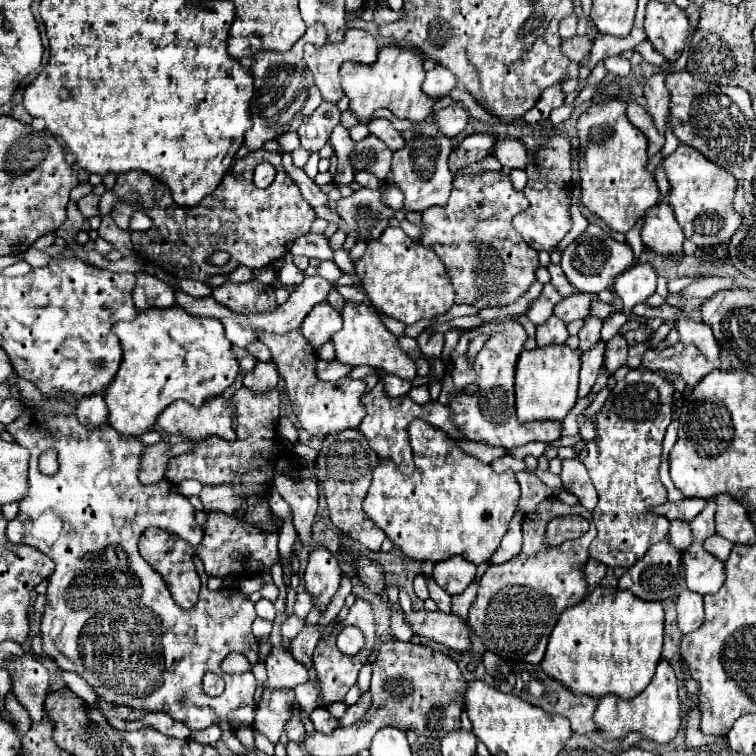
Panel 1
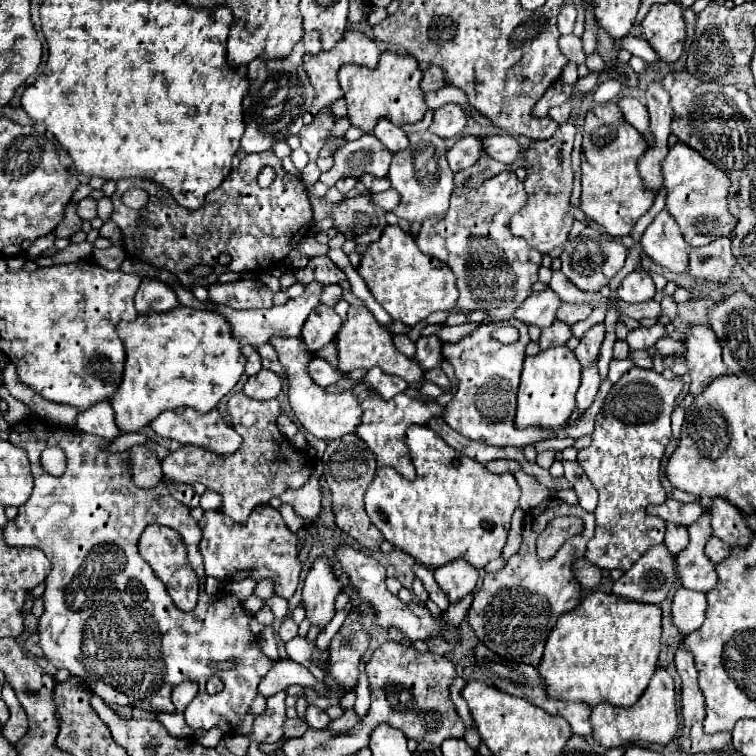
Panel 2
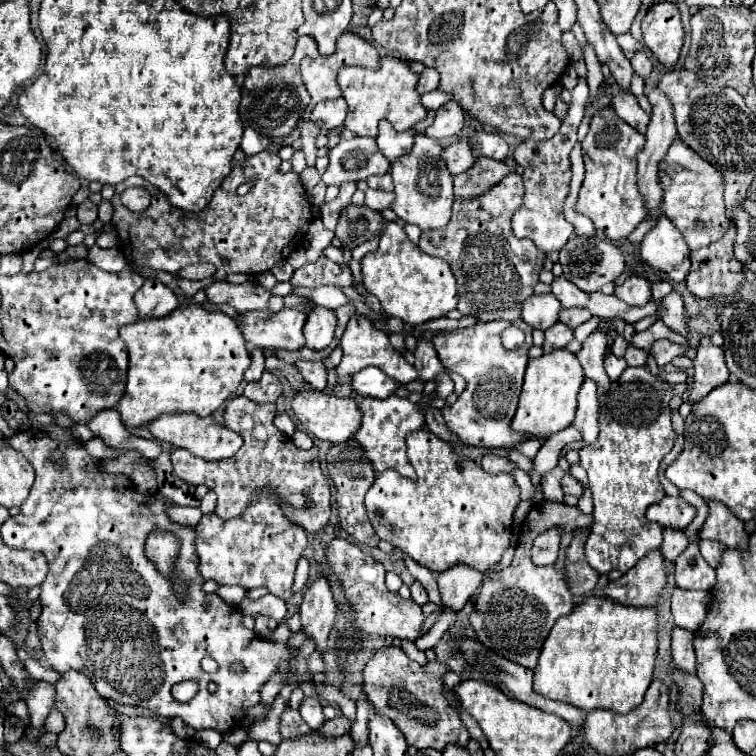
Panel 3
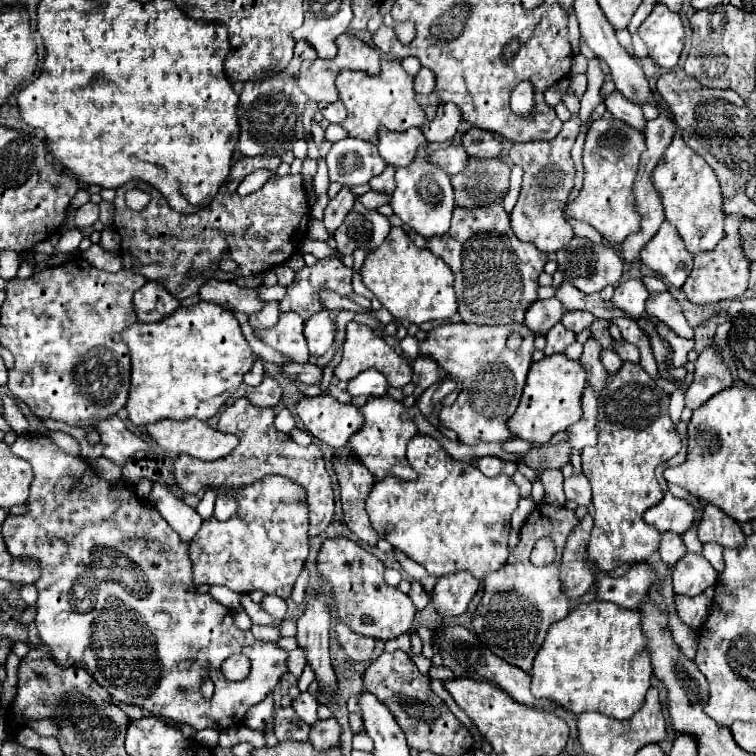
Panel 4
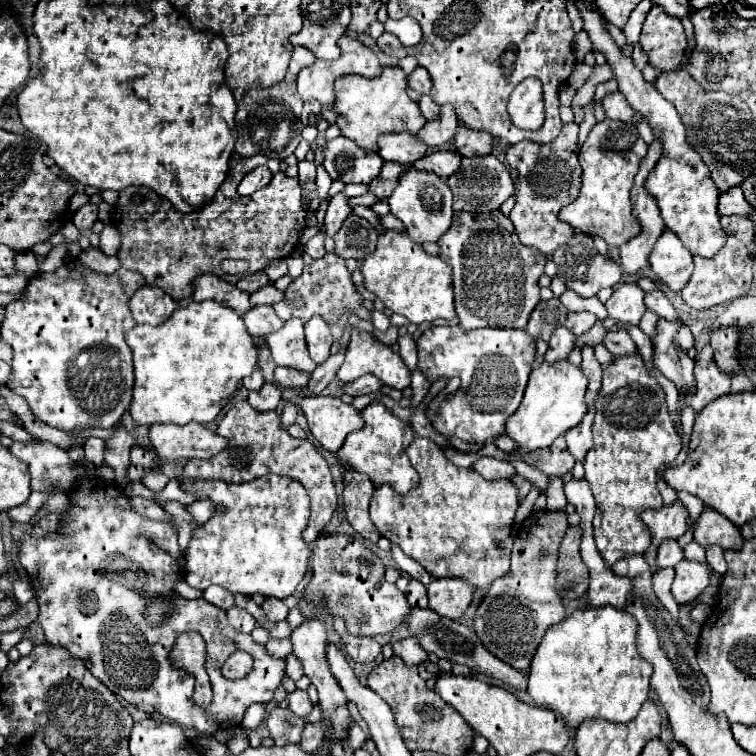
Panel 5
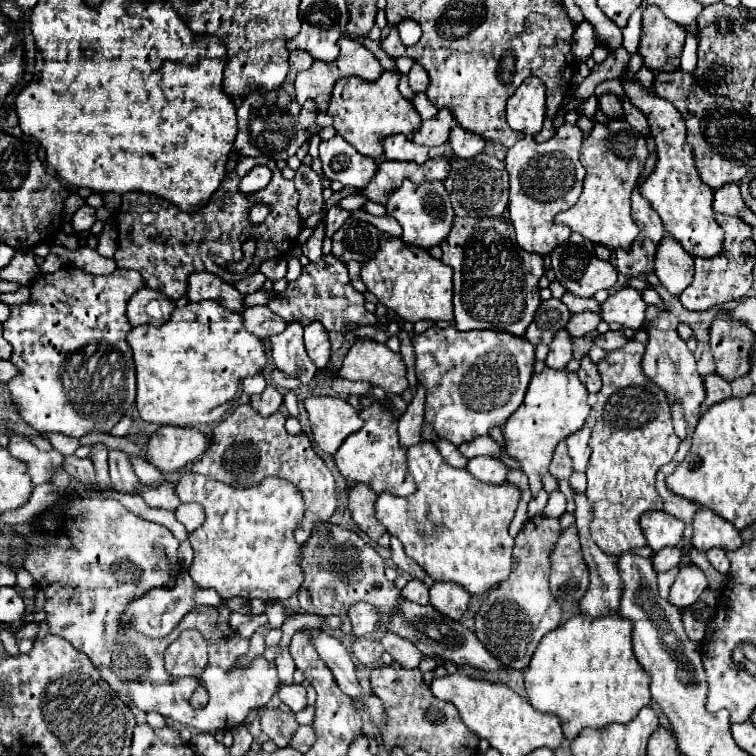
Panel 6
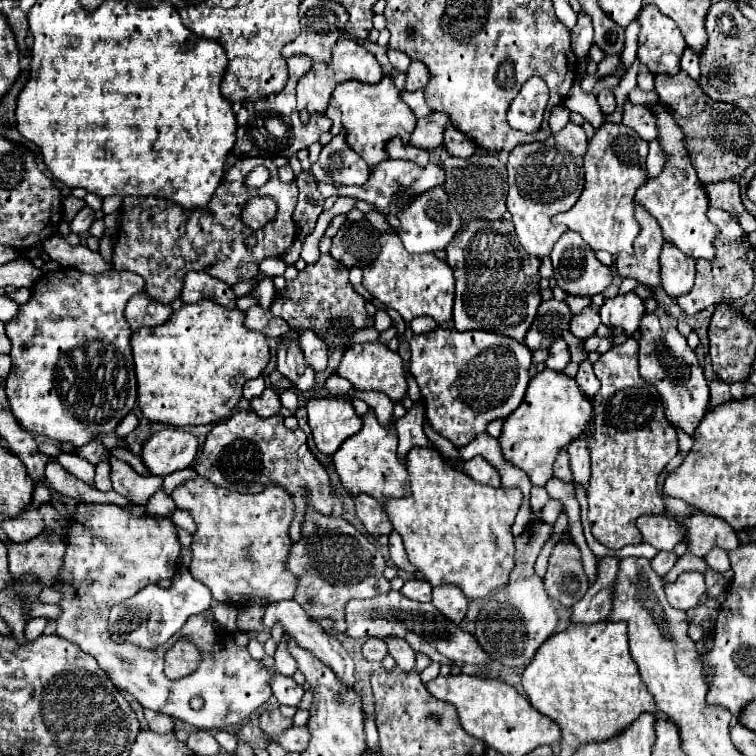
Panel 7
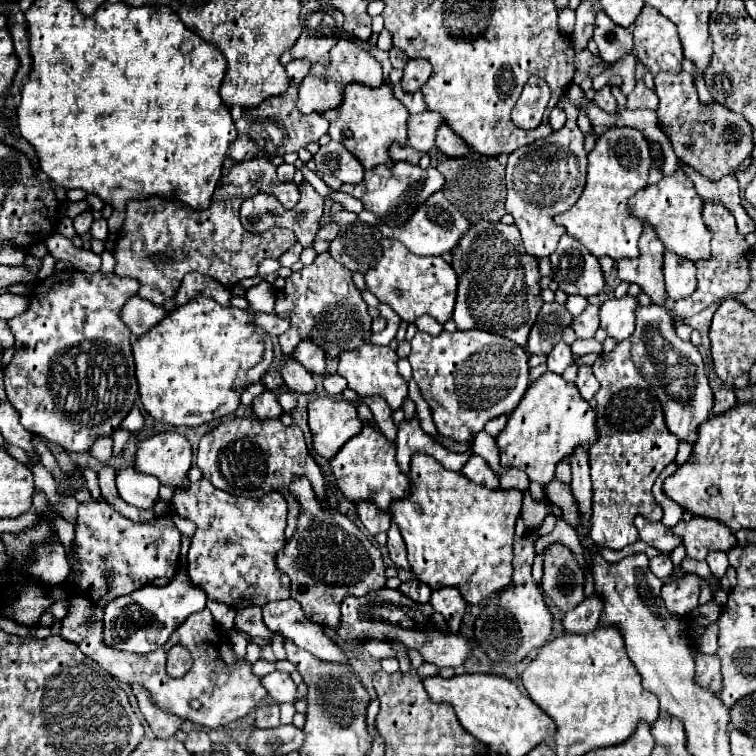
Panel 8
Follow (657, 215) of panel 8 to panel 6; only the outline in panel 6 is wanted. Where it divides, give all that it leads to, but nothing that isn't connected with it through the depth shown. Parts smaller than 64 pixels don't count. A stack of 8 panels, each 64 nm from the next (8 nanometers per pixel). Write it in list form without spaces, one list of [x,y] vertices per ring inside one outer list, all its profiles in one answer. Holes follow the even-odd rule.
[[[628,70],[620,76],[624,94],[630,98],[630,102],[648,118],[648,126],[652,132],[652,138],[656,140],[656,150],[658,150],[658,162],[654,172],[644,180],[640,186],[640,192],[652,208],[658,212],[658,216],[664,222],[664,228],[670,236],[674,236],[688,254],[700,256],[700,258],[712,258],[722,250],[724,244],[724,232],[720,224],[714,218],[712,202],[714,202],[714,190],[706,186],[700,178],[700,172],[694,164],[694,152],[692,146],[686,144],[686,126],[668,100],[656,96],[654,90],[646,88],[640,84],[636,76],[628,78]]]

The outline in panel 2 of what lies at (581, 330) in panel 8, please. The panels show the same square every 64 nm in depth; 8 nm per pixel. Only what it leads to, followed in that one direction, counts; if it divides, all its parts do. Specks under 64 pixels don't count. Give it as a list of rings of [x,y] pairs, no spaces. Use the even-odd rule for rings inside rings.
[[[562,304],[560,308],[558,308],[558,312],[556,312],[556,316],[558,316],[558,320],[562,320],[562,322],[566,322],[566,324],[574,324],[574,322],[578,322],[578,320],[584,320],[590,312],[592,312],[592,308],[588,308],[590,304]]]

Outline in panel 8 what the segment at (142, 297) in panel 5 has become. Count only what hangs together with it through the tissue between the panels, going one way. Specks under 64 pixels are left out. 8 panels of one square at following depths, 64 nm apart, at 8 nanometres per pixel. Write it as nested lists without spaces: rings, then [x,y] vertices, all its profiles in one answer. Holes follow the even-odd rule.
[[[138,294],[132,296],[132,298],[124,304],[124,308],[122,308],[122,312],[120,312],[124,324],[130,328],[130,332],[132,332],[134,336],[142,336],[144,332],[148,332],[148,328],[152,328],[152,326],[156,326],[160,320],[164,320],[166,314],[168,314],[168,312],[166,312],[164,306],[156,306],[156,304],[148,302],[148,300],[144,300],[144,298],[138,296]]]

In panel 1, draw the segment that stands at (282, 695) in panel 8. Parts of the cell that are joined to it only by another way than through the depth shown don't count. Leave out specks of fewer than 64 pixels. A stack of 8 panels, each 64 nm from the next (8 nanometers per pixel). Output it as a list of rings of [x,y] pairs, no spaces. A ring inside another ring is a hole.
[[[316,708],[310,714],[310,720],[312,720],[316,732],[322,732],[322,734],[332,734],[338,728],[338,720],[326,708]]]

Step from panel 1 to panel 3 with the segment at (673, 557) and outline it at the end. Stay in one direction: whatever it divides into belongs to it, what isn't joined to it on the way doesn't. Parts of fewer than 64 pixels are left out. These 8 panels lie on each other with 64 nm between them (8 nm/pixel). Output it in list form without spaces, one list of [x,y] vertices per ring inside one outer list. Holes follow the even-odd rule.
[[[650,550],[622,578],[608,584],[608,598],[628,606],[656,606],[662,590],[668,584],[668,572],[662,552]]]

